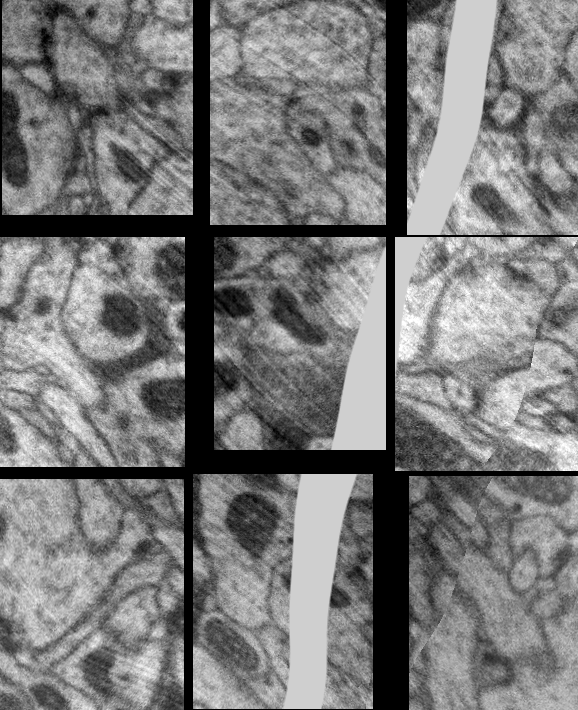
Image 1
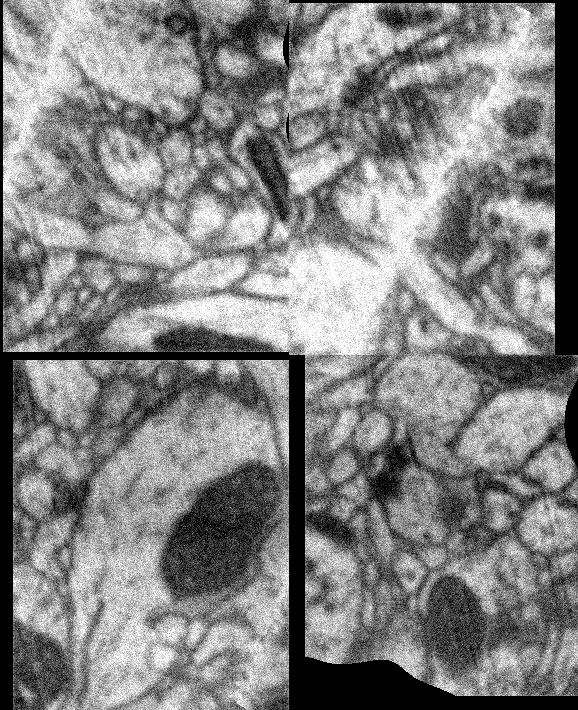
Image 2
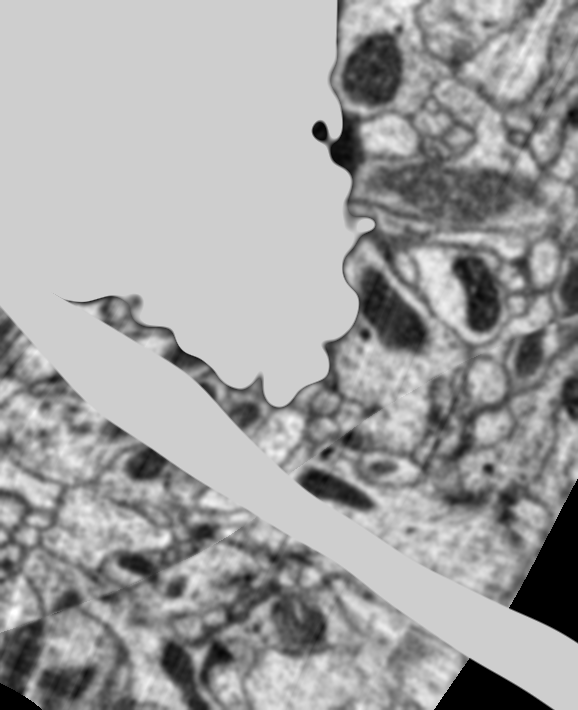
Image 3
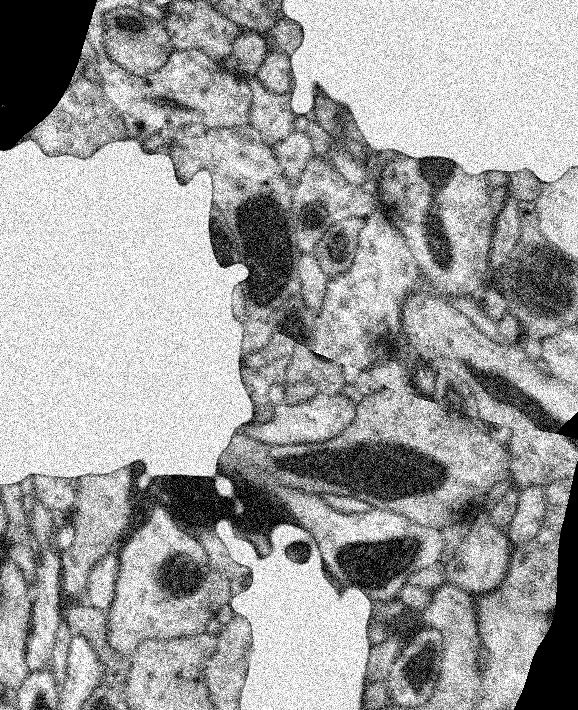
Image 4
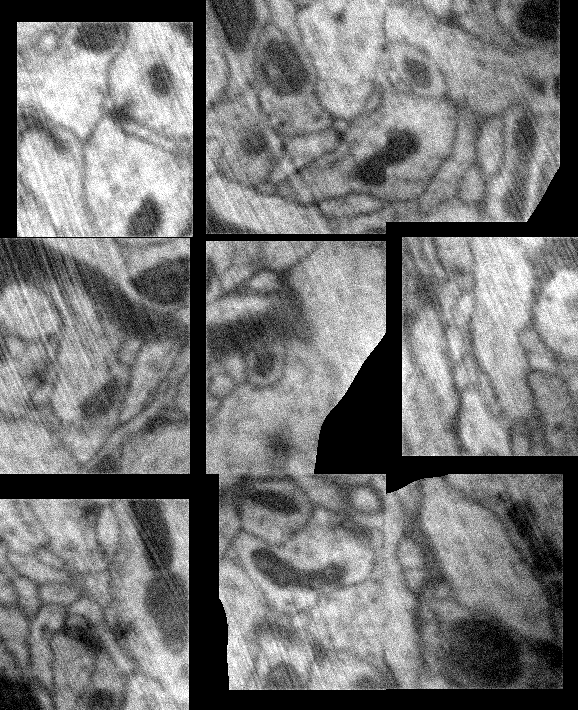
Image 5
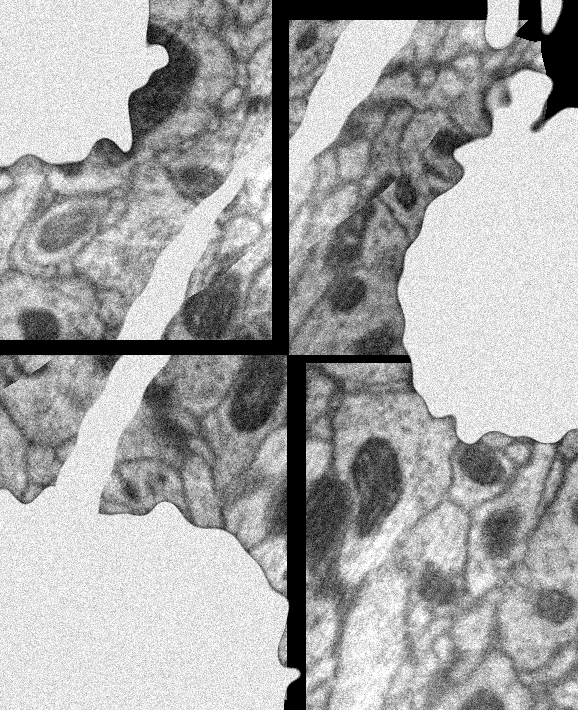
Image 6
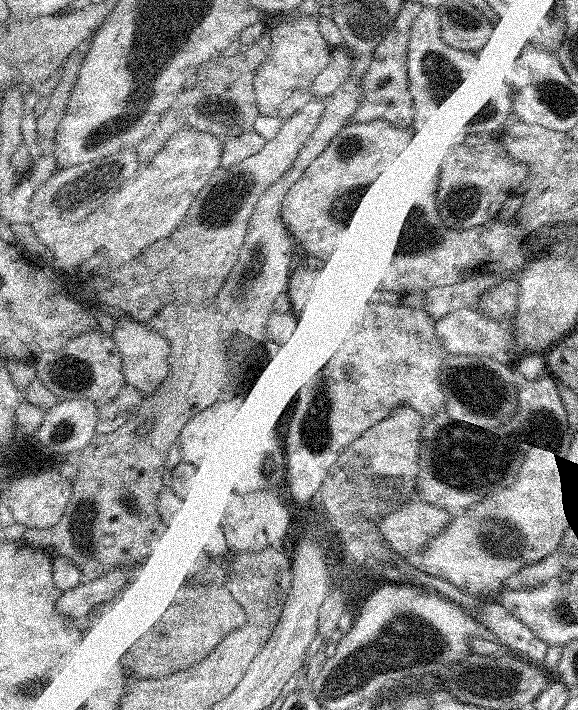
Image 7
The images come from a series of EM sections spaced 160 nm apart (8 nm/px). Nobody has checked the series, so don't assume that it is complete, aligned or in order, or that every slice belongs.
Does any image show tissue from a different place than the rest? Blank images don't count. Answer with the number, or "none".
2

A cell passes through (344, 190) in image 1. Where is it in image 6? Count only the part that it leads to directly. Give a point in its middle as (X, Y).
(237, 232)

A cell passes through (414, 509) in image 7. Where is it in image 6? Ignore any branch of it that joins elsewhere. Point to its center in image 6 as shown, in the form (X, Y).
(474, 629)

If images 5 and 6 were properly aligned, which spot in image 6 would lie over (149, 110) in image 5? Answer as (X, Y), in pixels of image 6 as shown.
(392, 374)

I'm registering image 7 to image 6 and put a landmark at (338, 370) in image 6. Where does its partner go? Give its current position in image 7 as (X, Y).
(299, 245)

